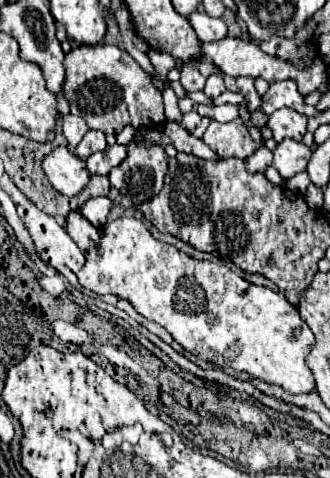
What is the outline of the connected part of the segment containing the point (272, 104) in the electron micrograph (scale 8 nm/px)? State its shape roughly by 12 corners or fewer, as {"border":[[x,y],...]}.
{"border":[[294,81],[270,85],[262,97],[264,113],[290,107],[298,111],[304,97]]}

